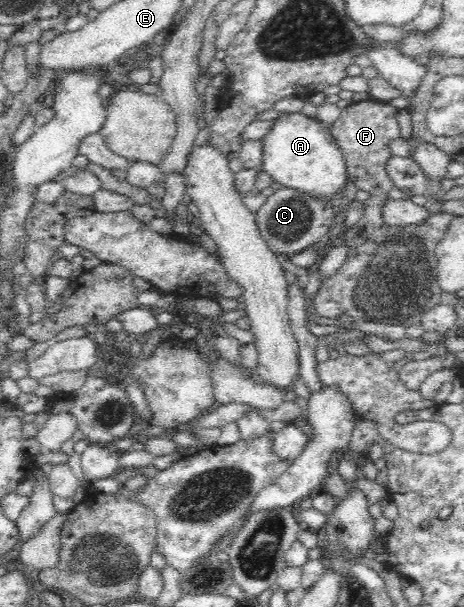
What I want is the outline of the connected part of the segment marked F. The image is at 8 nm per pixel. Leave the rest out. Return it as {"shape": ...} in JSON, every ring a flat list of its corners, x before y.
{"shape":[[369,99,365,103,357,103,344,109,338,121,329,127,335,143,344,155,350,181,357,189,371,193,359,221,348,227,336,240,338,244,347,246,347,249,355,249,367,243,368,239,373,237,373,233,384,224,381,205,387,201,387,192,393,187,393,182,385,171,385,163,391,157,387,145,393,139,400,137,395,110,396,108,391,107,387,102,381,103,378,100]]}

